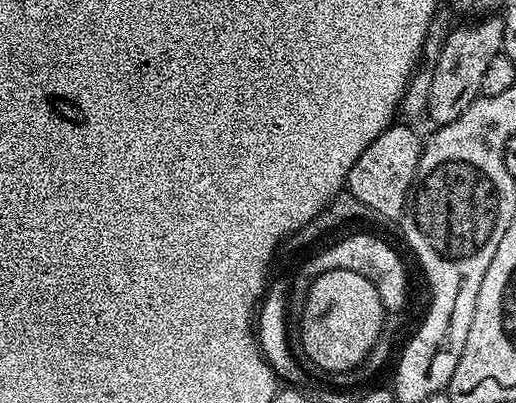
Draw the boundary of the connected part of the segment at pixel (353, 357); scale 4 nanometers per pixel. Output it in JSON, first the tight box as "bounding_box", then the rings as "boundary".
{"bounding_box":[301,266,385,374],"boundary":[[[334,266],[320,271],[311,284],[301,321],[303,352],[327,374],[350,372],[371,352],[385,329],[385,309],[373,282],[365,274],[353,270],[337,270]]]}

